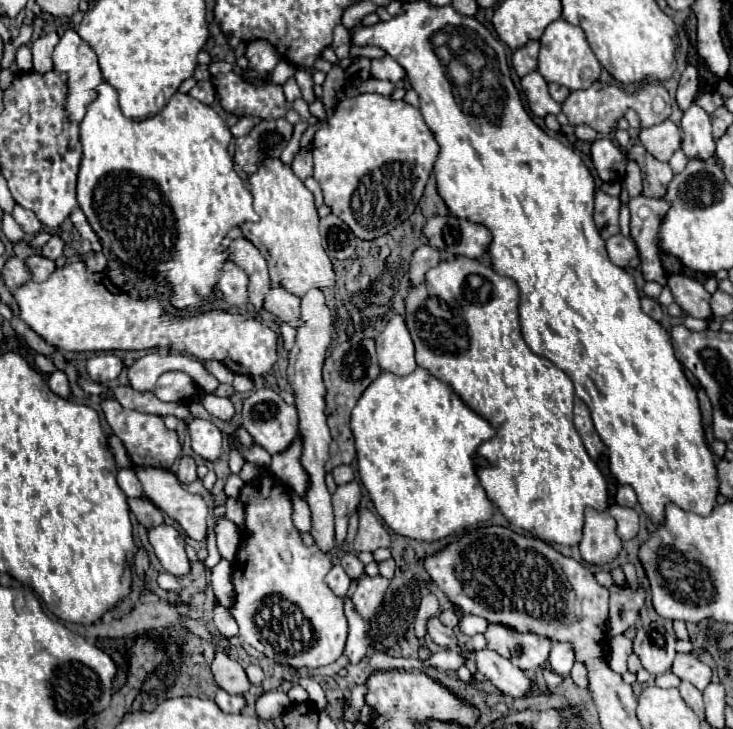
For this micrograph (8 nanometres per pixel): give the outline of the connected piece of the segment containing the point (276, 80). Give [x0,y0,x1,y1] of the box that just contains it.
[272,60,295,85]

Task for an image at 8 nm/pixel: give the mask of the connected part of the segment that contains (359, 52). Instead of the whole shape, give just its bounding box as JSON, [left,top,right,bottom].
[350,47,386,57]

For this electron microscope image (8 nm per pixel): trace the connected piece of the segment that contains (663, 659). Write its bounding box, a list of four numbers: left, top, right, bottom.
[634,623,676,675]

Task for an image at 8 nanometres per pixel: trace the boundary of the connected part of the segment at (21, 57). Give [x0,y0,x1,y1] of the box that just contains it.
[16,45,34,73]

